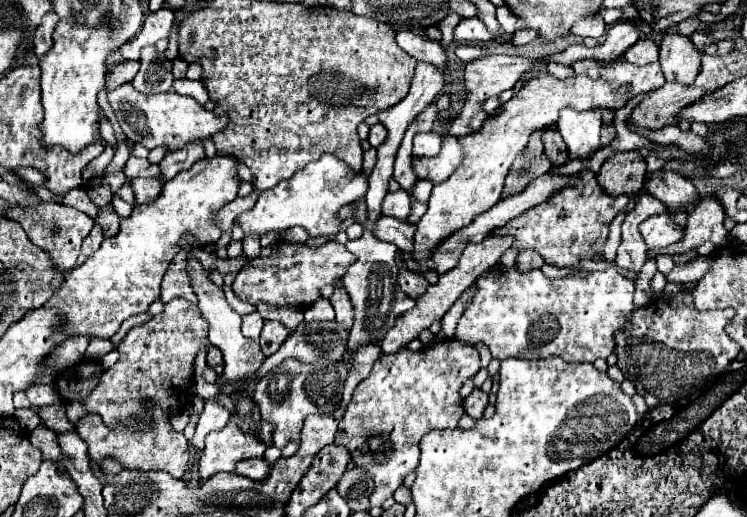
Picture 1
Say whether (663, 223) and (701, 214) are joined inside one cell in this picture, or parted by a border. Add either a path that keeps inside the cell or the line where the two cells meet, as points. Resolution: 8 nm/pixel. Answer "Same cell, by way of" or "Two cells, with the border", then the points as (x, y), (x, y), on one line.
Two cells, with the border (649, 249), (666, 248), (667, 246), (673, 245), (675, 242), (678, 242), (683, 237), (684, 229)

